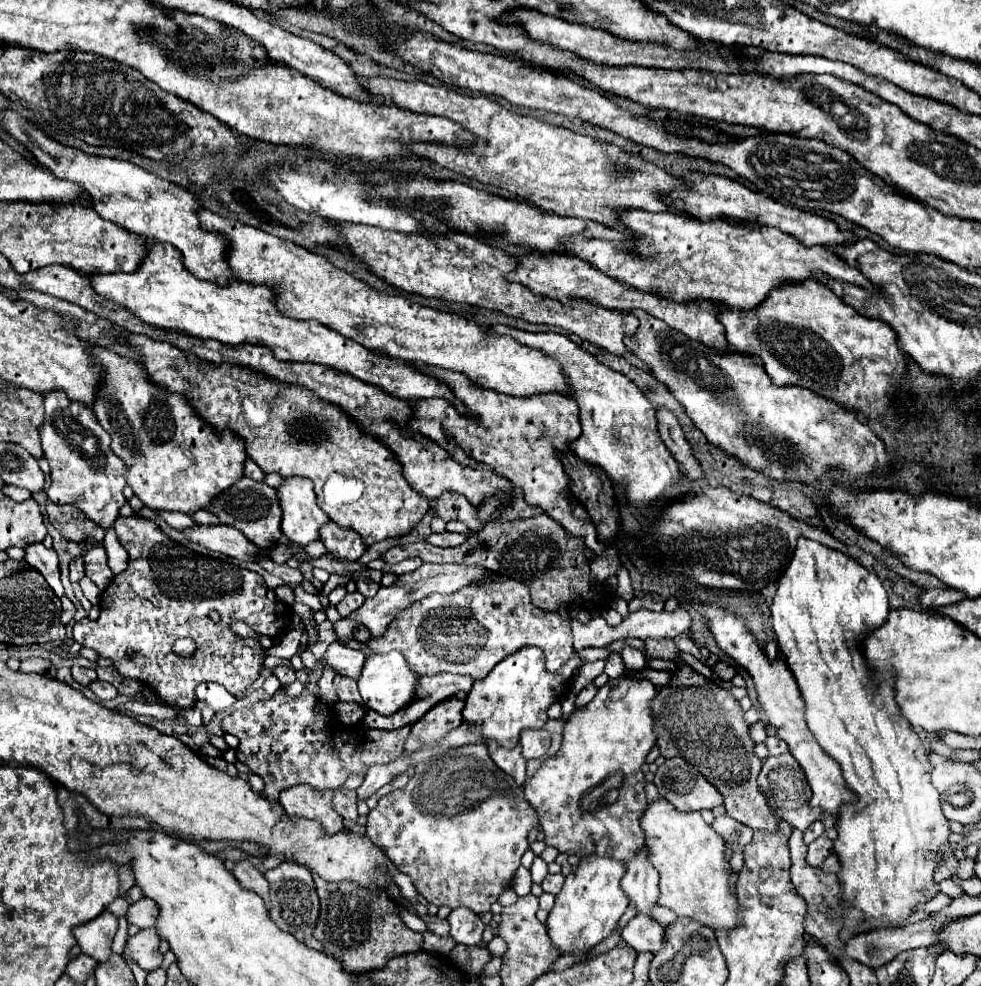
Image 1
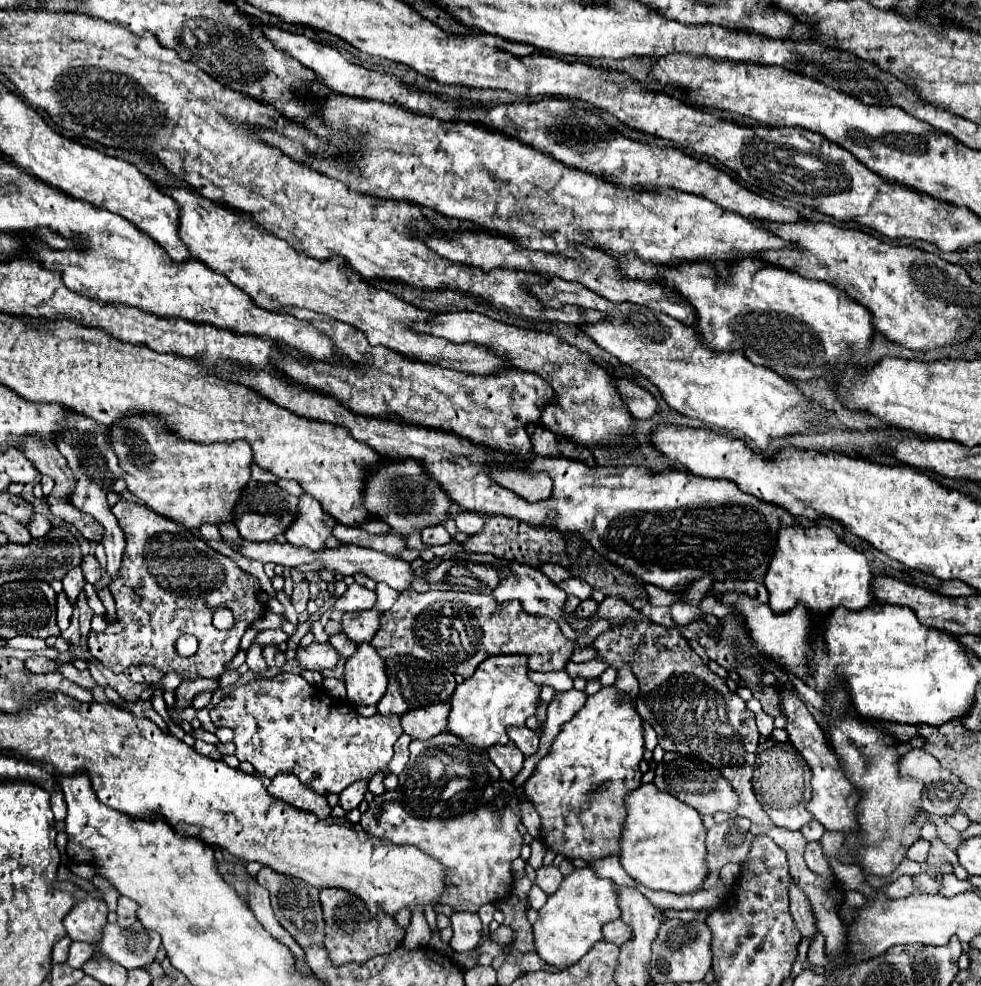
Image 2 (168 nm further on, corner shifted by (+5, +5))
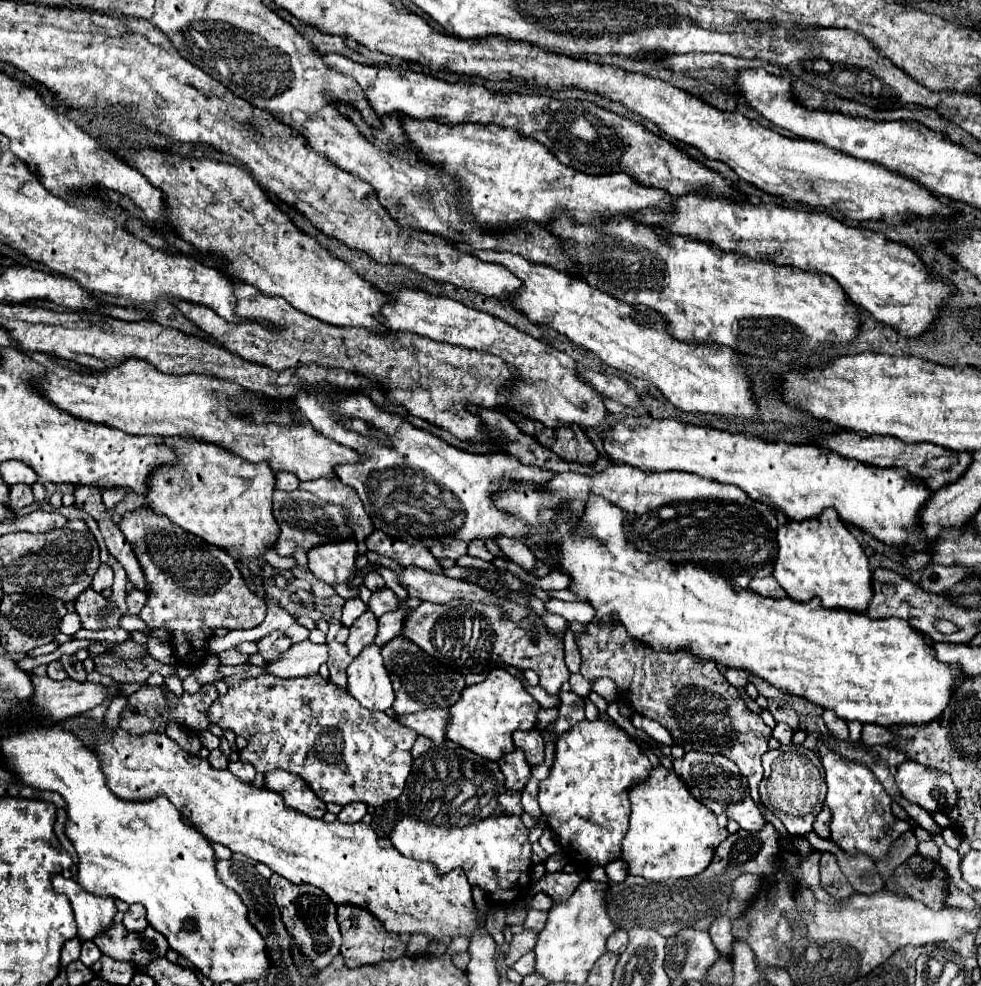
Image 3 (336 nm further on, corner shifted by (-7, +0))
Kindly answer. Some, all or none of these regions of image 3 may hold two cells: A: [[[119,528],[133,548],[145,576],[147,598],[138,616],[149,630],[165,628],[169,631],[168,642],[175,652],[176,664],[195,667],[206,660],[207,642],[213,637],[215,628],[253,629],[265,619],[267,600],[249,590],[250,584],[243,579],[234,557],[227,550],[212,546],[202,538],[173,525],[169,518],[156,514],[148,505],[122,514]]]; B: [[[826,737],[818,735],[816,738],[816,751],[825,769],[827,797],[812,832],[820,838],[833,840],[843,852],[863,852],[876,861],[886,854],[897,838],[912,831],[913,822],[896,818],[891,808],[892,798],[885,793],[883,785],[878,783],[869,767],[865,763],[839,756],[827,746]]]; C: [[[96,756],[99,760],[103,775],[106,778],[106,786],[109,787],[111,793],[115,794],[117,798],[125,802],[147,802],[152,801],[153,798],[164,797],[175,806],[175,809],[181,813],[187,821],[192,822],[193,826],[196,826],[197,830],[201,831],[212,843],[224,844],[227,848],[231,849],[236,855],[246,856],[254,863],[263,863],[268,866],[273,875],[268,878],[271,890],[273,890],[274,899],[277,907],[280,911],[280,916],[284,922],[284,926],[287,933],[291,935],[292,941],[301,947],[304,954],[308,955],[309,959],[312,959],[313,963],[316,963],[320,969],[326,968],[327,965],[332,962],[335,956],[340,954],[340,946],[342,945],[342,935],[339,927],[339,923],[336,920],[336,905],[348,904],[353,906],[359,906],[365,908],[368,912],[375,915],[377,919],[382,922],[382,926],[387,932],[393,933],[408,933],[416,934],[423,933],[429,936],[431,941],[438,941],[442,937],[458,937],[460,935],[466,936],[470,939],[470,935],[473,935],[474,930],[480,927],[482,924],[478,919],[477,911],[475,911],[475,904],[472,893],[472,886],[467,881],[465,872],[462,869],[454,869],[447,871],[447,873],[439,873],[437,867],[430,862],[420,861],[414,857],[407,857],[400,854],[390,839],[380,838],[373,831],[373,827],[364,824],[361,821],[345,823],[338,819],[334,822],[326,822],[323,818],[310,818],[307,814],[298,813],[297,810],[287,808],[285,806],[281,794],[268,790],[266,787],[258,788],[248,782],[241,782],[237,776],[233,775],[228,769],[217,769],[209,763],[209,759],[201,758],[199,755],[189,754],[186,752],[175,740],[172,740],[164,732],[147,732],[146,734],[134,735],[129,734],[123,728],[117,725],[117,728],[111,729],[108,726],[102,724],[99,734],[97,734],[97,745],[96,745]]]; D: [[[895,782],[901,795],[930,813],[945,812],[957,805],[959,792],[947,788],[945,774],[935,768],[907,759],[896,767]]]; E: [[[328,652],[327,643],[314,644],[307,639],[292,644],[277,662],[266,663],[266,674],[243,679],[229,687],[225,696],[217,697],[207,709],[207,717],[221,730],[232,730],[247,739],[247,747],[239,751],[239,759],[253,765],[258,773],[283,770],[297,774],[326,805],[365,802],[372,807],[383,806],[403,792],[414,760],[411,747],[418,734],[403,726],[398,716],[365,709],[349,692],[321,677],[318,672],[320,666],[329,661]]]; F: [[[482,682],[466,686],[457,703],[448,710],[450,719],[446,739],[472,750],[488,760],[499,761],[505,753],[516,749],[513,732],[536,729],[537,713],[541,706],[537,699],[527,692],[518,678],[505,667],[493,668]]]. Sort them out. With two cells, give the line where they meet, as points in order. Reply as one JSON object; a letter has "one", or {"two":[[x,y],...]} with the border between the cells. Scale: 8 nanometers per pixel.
{"A":"one","B":{"two":[[824,807],[829,810],[831,815],[829,818],[830,838]]},"C":{"two":[[273,873],[282,875],[293,883],[310,883],[318,887],[335,905]]},"D":"one","E":{"two":[[267,673],[280,677],[296,677],[317,673]]},"F":"one"}

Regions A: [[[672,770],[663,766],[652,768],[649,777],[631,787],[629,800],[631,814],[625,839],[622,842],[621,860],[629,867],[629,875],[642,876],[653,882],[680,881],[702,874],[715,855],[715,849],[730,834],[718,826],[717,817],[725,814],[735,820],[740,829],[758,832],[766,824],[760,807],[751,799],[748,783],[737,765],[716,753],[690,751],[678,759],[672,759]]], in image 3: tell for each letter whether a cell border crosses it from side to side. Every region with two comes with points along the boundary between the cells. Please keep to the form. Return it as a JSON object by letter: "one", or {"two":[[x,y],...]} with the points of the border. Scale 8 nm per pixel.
{"A":{"two":[[673,769],[673,772],[688,791],[715,816]]}}

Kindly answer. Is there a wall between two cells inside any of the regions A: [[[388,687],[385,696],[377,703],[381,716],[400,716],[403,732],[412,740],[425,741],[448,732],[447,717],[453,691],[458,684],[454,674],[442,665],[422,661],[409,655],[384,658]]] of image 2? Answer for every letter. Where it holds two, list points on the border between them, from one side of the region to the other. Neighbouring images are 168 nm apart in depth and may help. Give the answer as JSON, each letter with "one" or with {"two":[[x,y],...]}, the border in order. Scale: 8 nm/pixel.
{"A":{"two":[[447,702],[441,701],[418,706],[400,716]]}}

